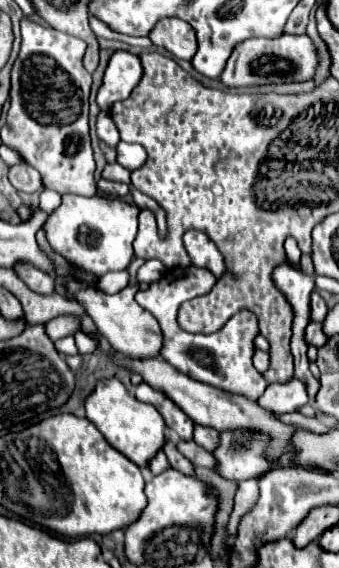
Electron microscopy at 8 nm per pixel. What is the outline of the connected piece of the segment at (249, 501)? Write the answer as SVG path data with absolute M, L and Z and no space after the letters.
M248 479L248 481L238 483L238 491L234 497L234 511L232 511L228 525L226 525L226 533L230 535L230 547L234 545L236 527L240 523L240 517L252 509L256 499L258 499L258 479Z

